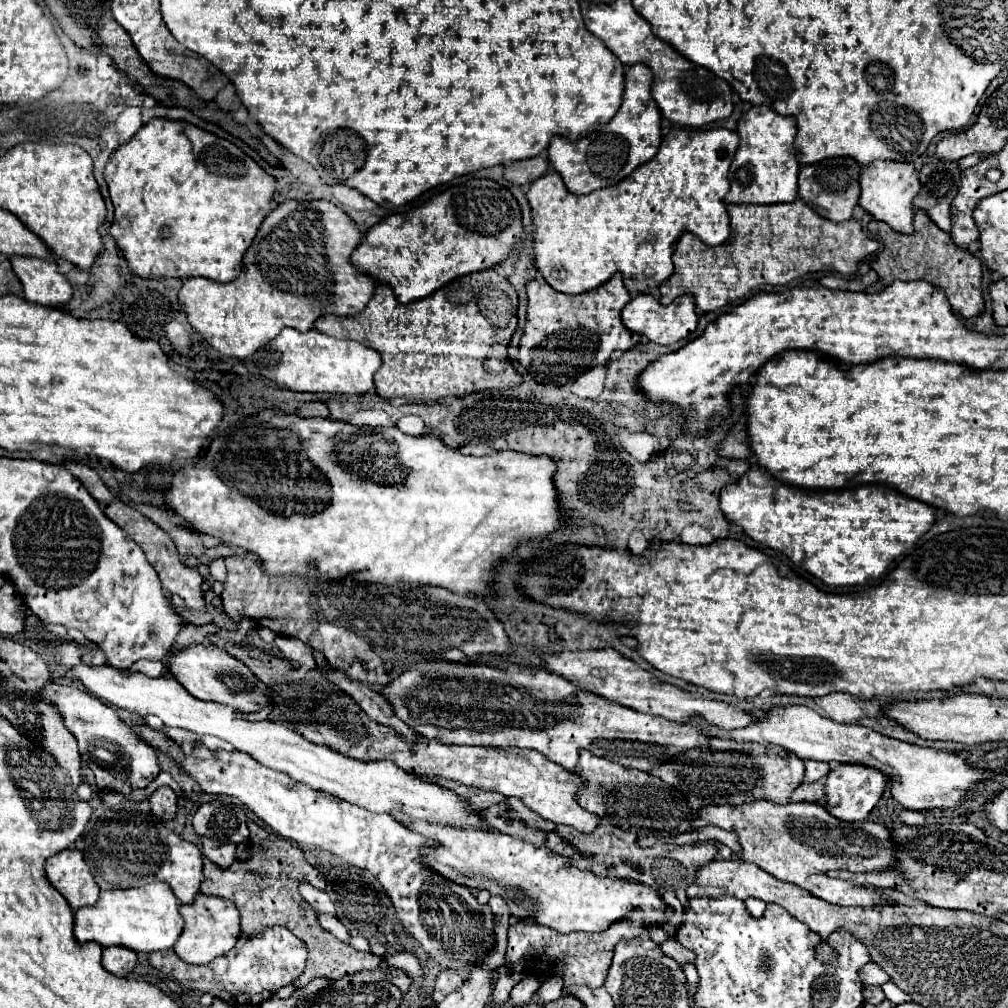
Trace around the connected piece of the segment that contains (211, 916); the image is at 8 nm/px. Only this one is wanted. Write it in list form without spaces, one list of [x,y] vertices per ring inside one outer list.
[[[199,894],[193,904],[181,906],[181,914],[185,918],[185,928],[183,928],[179,942],[175,944],[175,950],[177,950],[179,958],[183,958],[185,962],[191,962],[197,966],[209,964],[211,960],[227,954],[235,948],[235,944],[239,940],[239,932],[241,932],[241,916],[239,916],[237,906],[231,900]]]

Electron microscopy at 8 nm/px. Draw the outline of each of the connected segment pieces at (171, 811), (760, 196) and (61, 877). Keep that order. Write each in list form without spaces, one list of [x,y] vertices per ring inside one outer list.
[[[169,786],[157,788],[151,796],[151,810],[161,818],[161,820],[171,820],[175,818],[175,806],[177,806],[177,794]]]
[[[753,106],[739,120],[737,134],[741,144],[731,162],[731,190],[725,196],[727,204],[779,204],[797,200],[799,162],[793,150],[795,118],[781,116],[769,106]]]
[[[69,848],[51,856],[45,864],[45,872],[53,888],[69,902],[73,910],[93,906],[99,898],[99,886],[83,860],[83,852]]]

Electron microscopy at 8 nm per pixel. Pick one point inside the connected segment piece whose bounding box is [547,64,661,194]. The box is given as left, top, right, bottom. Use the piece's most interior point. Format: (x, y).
(632, 138)

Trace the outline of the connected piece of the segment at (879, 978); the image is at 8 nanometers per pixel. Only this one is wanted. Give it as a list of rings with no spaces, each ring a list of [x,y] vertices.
[[[867,962],[867,964],[859,970],[859,976],[861,976],[863,984],[875,984],[875,986],[879,986],[879,984],[887,982],[887,974],[885,974],[875,962]]]

